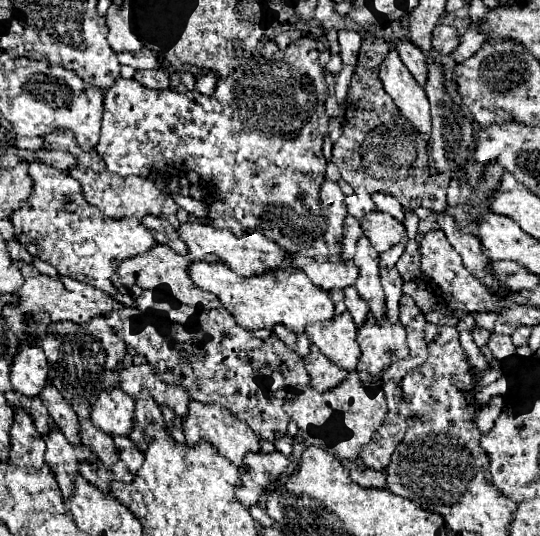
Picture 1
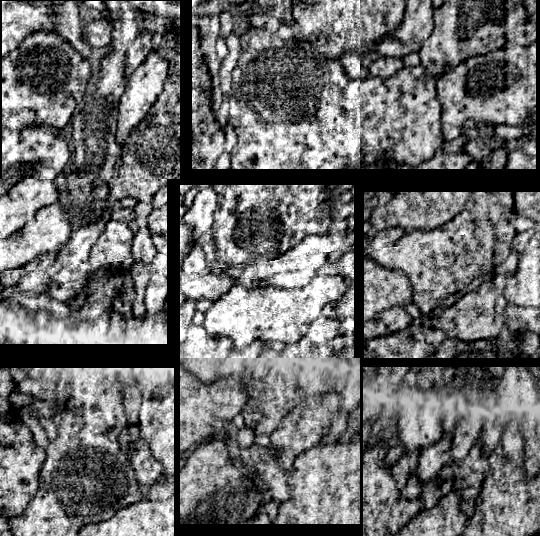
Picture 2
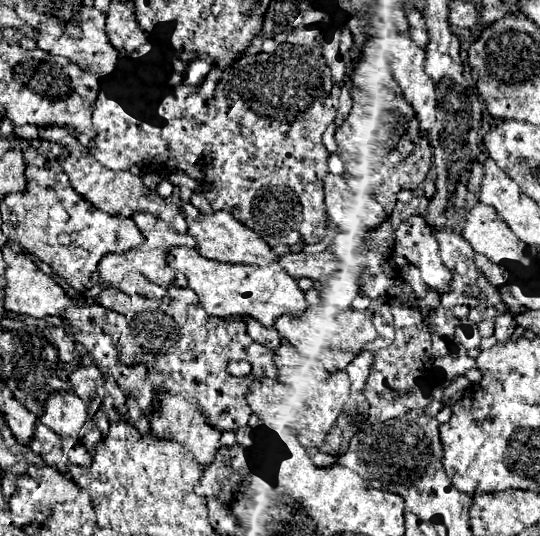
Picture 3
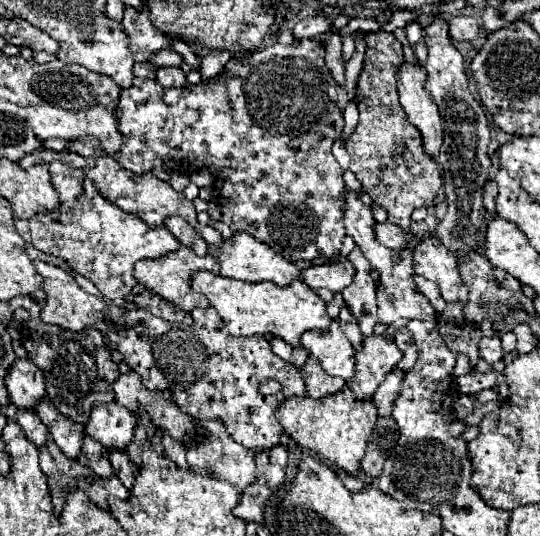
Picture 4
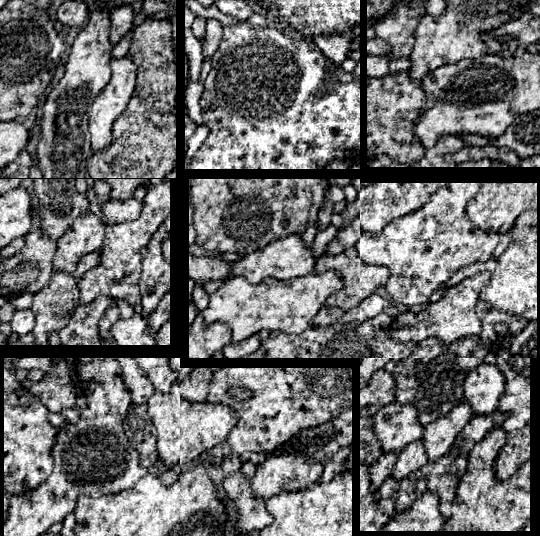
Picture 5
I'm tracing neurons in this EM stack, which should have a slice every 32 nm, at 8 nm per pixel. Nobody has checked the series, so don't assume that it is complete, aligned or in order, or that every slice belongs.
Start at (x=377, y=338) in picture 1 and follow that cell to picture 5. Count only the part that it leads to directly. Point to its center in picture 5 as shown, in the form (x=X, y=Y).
(x=131, y=334)

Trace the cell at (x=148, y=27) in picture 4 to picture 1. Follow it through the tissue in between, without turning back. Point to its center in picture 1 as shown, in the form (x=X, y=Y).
(x=122, y=35)

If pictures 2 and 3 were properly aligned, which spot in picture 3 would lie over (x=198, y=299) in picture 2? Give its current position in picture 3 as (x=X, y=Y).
(x=311, y=279)

